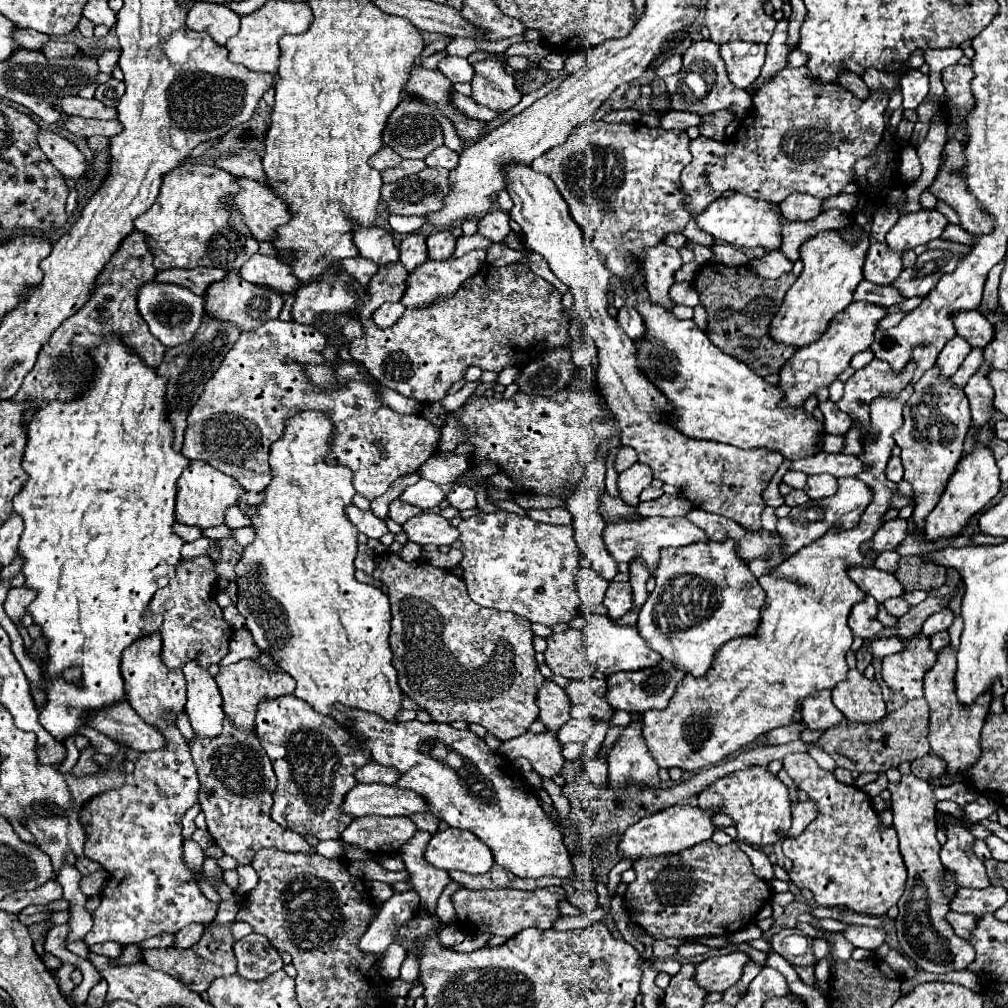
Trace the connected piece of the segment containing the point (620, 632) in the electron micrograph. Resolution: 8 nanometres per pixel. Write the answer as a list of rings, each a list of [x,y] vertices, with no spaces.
[[[587,616],[587,624],[583,628],[583,640],[585,640],[585,654],[589,658],[589,664],[595,666],[595,670],[603,672],[605,676],[611,676],[621,670],[641,670],[641,666],[653,666],[659,662],[659,654],[649,648],[647,640],[641,638],[637,626],[619,626],[611,622],[607,616]]]

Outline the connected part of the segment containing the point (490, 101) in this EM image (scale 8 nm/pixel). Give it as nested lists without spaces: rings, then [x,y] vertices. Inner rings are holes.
[[[485,58],[473,64],[475,76],[471,80],[473,100],[491,110],[505,112],[517,106],[521,94],[515,90],[515,80],[503,68],[503,58]]]

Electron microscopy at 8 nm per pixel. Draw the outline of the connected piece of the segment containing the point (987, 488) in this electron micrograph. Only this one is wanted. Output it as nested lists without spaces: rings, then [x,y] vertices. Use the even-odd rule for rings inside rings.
[[[983,426],[983,430],[979,430],[979,446],[975,446],[975,454],[963,458],[955,470],[955,474],[951,474],[945,492],[941,494],[937,506],[931,510],[931,514],[925,520],[923,526],[923,534],[927,542],[937,542],[939,538],[957,538],[961,534],[961,530],[969,524],[971,516],[977,514],[979,510],[983,510],[999,492],[1001,482],[999,482],[999,468],[995,464],[995,458],[989,450],[989,442],[995,436],[991,434],[991,426]]]

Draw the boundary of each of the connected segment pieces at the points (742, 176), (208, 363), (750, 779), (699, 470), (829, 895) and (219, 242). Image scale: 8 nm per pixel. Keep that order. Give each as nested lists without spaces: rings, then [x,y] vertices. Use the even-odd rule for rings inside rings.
[[[807,66],[783,68],[769,82],[765,82],[753,94],[753,108],[739,122],[737,134],[717,142],[699,136],[691,142],[689,150],[693,160],[683,168],[679,178],[679,190],[687,196],[683,206],[691,216],[701,214],[715,198],[723,192],[733,190],[749,194],[759,200],[781,204],[793,192],[805,192],[815,198],[829,198],[839,194],[851,182],[853,164],[859,158],[875,152],[875,146],[883,138],[885,130],[885,108],[889,104],[889,94],[881,90],[871,90],[867,98],[859,98],[835,82],[817,82],[811,78]]]
[[[205,316],[199,332],[195,334],[195,338],[191,342],[181,344],[181,346],[175,346],[175,348],[169,348],[165,352],[165,358],[163,358],[161,366],[159,366],[159,374],[169,376],[167,402],[169,402],[169,420],[173,424],[173,428],[175,428],[175,450],[181,450],[183,432],[185,432],[185,426],[187,426],[187,414],[189,414],[191,406],[195,404],[195,400],[203,392],[205,382],[211,378],[211,374],[215,374],[219,362],[223,362],[225,354],[237,342],[239,334],[241,332],[237,330],[237,326],[233,326],[229,322],[221,322],[221,320],[215,320],[215,318]]]
[[[749,766],[737,772],[731,772],[713,784],[709,784],[697,796],[699,808],[717,808],[723,814],[729,814],[735,820],[739,842],[771,846],[791,828],[791,802],[787,786],[771,774],[765,766]]]
[[[509,162],[503,168],[503,174],[507,180],[505,190],[513,200],[509,214],[523,228],[525,244],[529,250],[539,252],[547,260],[553,274],[575,296],[575,306],[585,324],[585,330],[597,344],[599,392],[611,414],[617,418],[621,428],[621,444],[631,446],[637,452],[639,462],[647,464],[655,478],[677,486],[681,496],[687,498],[695,508],[731,518],[749,530],[759,530],[761,512],[765,508],[761,492],[783,464],[783,458],[779,458],[779,454],[763,454],[763,450],[735,450],[733,446],[721,442],[699,442],[683,436],[679,430],[675,430],[675,426],[671,426],[669,414],[673,404],[659,392],[655,384],[647,380],[639,368],[635,344],[627,334],[623,334],[617,320],[607,312],[611,274],[607,274],[603,258],[599,258],[587,246],[587,242],[583,242],[583,232],[571,218],[559,190],[551,178],[547,178],[547,174],[535,172],[531,164]]]
[[[787,754],[783,766],[799,790],[815,800],[819,810],[819,816],[803,834],[783,840],[783,854],[793,862],[791,882],[797,888],[811,890],[819,906],[847,906],[869,916],[887,914],[899,902],[907,880],[893,826],[883,830],[871,798],[853,786],[837,782],[833,772],[823,770],[809,754]]]
[[[183,164],[165,174],[155,204],[151,206],[151,210],[147,210],[143,216],[135,220],[135,228],[147,234],[149,246],[155,254],[155,268],[157,270],[197,266],[215,266],[223,270],[241,268],[259,250],[259,242],[251,236],[249,228],[243,224],[243,216],[235,206],[231,206],[227,198],[231,194],[237,194],[239,190],[241,186],[235,176],[207,164]]]

